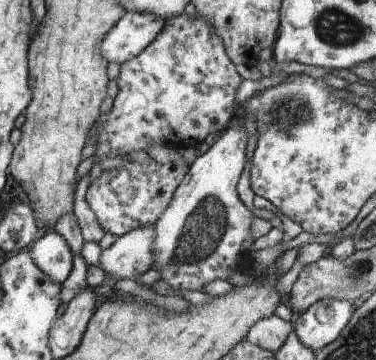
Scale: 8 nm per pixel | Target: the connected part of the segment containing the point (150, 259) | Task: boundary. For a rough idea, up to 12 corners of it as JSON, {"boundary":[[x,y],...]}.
{"boundary":[[155,224],[119,237],[99,265],[134,280],[155,263]]}

